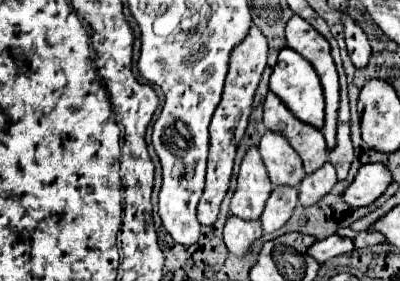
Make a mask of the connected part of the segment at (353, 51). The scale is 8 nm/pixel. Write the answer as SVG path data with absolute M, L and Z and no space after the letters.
M343 16L343 24L345 24L347 52L349 52L349 58L351 58L353 66L355 68L365 68L369 64L369 56L371 56L371 46L367 42L367 36L349 16Z

